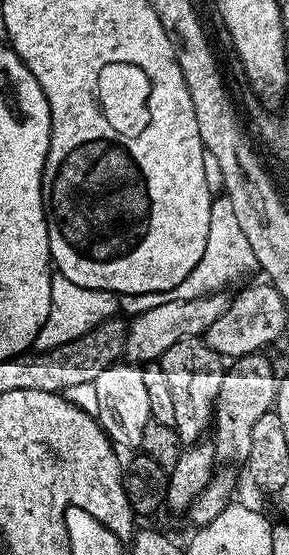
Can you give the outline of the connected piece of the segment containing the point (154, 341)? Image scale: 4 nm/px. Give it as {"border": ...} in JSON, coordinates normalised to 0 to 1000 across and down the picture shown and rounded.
{"border":[[[775,524],[737,526],[727,533],[692,533],[671,541],[564,544],[564,551],[522,551],[522,559],[484,562],[443,578],[433,595],[429,647],[450,656],[498,659],[554,650],[557,640],[606,616],[657,609],[706,607],[709,596],[785,559],[796,535]]]}

